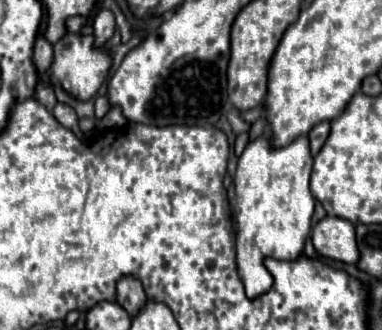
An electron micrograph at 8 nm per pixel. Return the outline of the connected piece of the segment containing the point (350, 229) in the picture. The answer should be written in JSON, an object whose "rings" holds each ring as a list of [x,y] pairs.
{"rings":[[[324,217],[312,229],[312,243],[320,257],[342,263],[358,263],[360,251],[356,245],[354,223],[340,217]]]}

